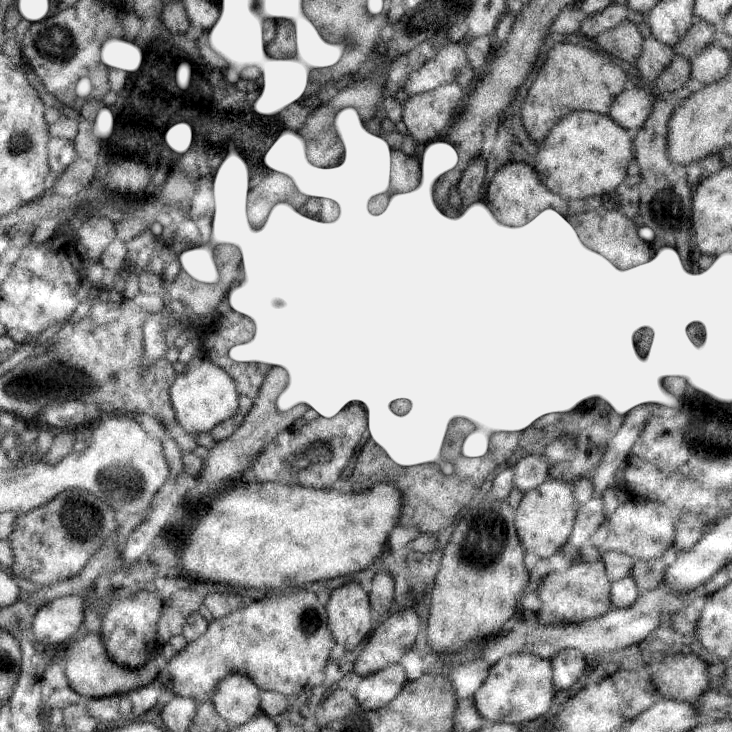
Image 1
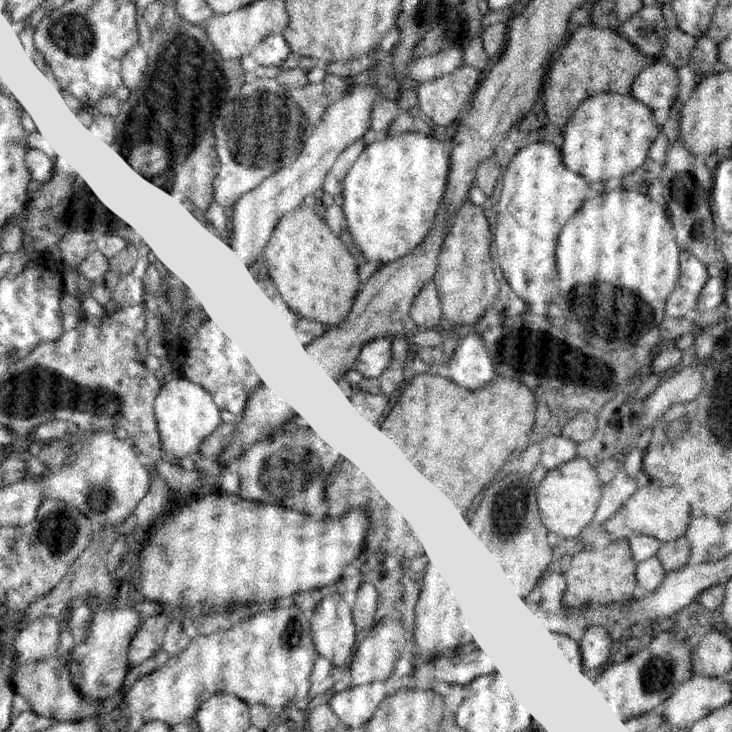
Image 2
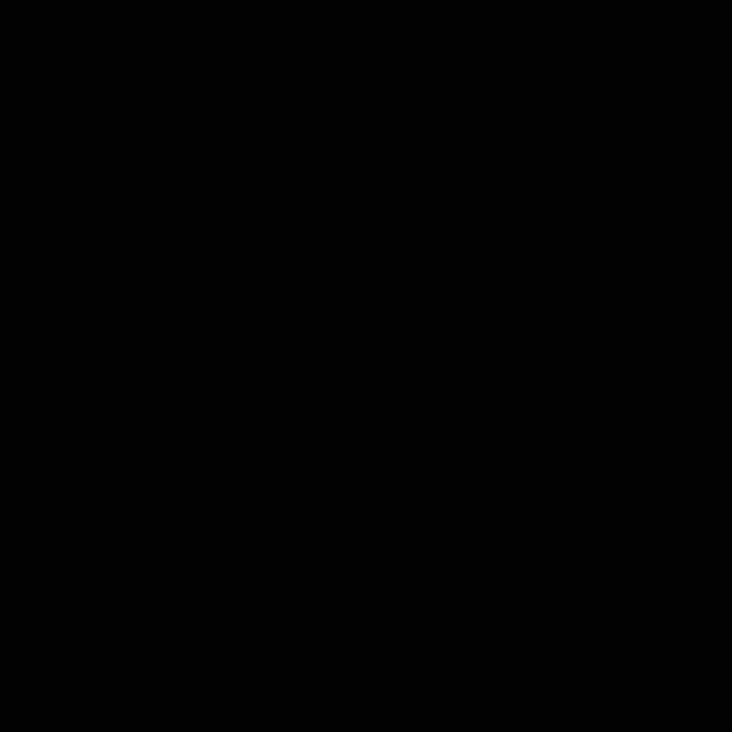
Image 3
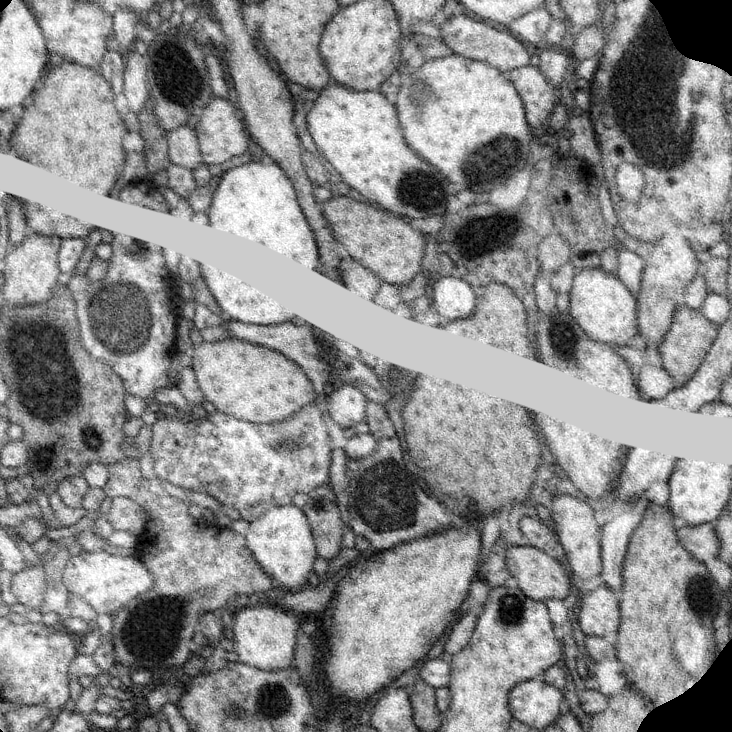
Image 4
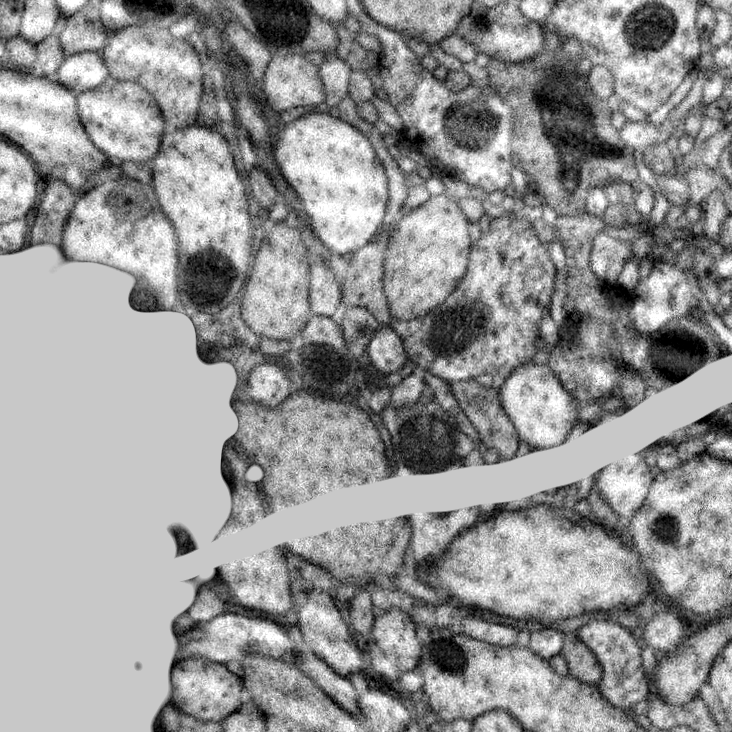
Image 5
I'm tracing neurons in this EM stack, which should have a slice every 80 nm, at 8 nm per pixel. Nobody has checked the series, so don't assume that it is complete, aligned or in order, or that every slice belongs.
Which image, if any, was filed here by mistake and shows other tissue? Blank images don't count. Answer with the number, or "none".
none

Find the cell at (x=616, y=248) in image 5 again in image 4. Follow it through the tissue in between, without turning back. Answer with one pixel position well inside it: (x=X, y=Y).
(x=124, y=515)

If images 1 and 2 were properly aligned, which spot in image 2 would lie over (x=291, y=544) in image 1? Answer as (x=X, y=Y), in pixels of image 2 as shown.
(x=278, y=555)

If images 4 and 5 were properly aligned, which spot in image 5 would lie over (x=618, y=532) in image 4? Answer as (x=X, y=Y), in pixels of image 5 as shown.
(x=298, y=661)

